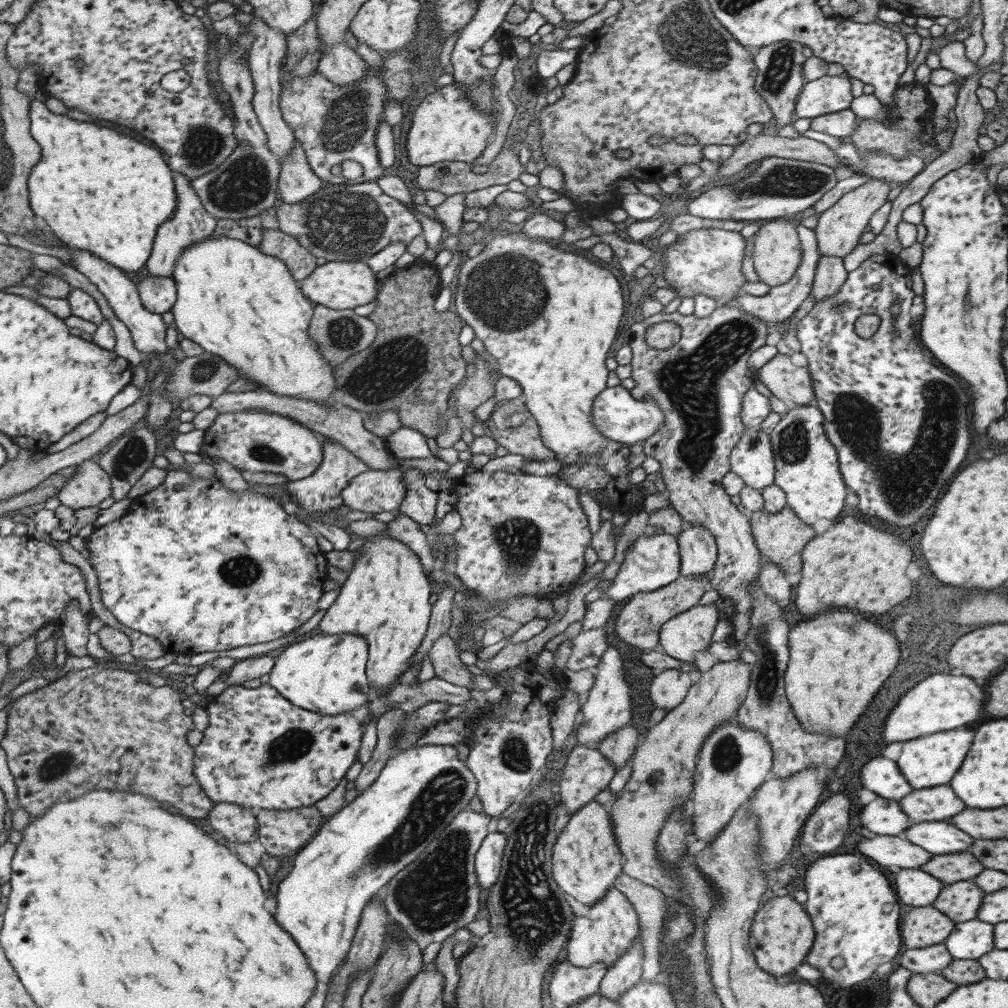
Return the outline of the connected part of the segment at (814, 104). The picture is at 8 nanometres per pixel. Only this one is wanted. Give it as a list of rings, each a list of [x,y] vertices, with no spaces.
[[[847,74],[811,80],[802,86],[794,104],[795,118],[815,118],[849,108],[852,97]]]

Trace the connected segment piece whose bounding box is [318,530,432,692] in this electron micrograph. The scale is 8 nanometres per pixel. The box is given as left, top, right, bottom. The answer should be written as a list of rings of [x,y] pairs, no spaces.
[[[383,530],[381,533],[365,537],[365,543],[358,549],[358,556],[353,560],[347,579],[339,586],[337,597],[318,622],[319,630],[321,633],[330,635],[355,633],[365,637],[367,658],[364,671],[367,677],[367,686],[371,691],[388,690],[389,692],[395,684],[398,684],[398,676],[409,668],[409,657],[419,647],[429,624],[432,606],[429,603],[431,588],[429,580],[423,573],[421,562],[407,545],[389,537]]]

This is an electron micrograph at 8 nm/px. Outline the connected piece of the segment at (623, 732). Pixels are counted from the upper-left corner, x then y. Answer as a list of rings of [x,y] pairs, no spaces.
[[[627,722],[617,731],[605,735],[596,747],[607,761],[611,761],[616,772],[625,765],[629,758],[632,758],[637,736],[637,730],[631,726],[631,723]]]

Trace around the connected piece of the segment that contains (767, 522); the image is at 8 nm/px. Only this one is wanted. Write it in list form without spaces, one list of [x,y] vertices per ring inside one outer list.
[[[787,505],[777,513],[768,513],[763,508],[753,511],[749,513],[748,521],[756,549],[766,558],[765,561],[777,565],[783,573],[800,571],[803,547],[815,537],[811,525],[803,523]]]

